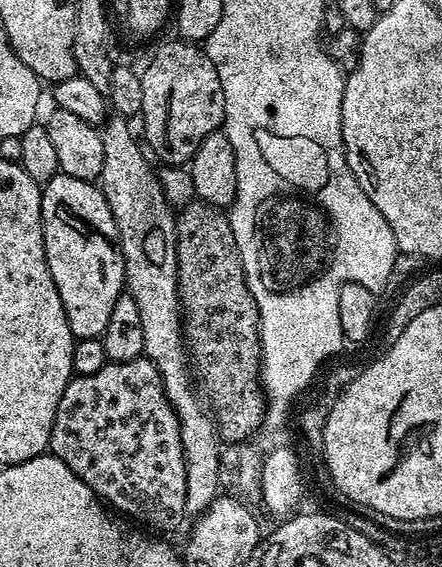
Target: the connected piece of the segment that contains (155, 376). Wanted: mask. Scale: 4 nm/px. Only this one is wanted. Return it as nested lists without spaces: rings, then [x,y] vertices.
[[[142,357],[126,363],[107,362],[97,373],[74,375],[67,389],[63,389],[63,397],[59,397],[48,450],[114,512],[122,511],[117,513],[130,515],[138,519],[133,520],[138,524],[146,523],[141,525],[158,527],[161,531],[169,531],[186,522],[187,473],[181,430],[175,409],[163,389],[159,369],[151,360]]]

